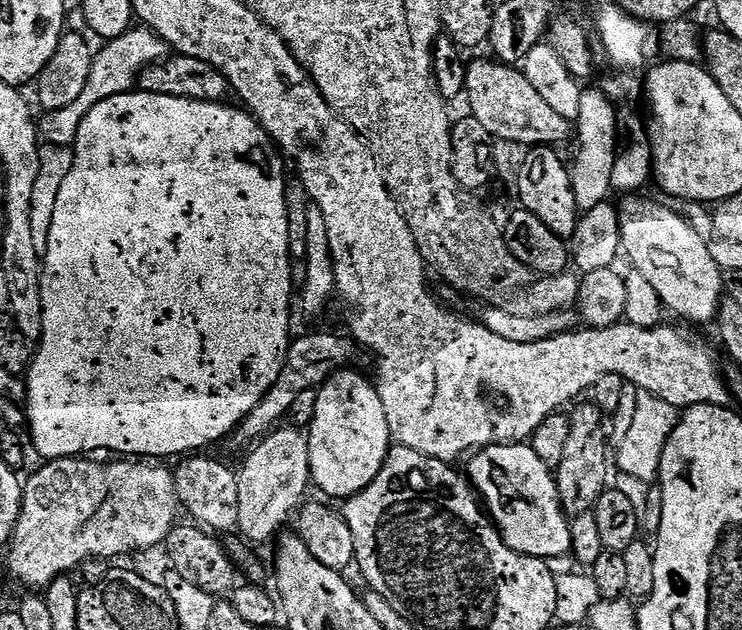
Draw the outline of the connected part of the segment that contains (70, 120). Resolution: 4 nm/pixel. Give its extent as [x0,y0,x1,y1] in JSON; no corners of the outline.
[47,26,170,145]

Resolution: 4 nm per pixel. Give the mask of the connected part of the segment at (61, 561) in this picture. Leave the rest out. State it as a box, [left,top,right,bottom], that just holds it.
[6,456,181,590]

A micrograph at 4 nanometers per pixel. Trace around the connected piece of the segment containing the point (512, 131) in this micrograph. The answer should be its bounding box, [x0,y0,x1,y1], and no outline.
[463,60,574,146]

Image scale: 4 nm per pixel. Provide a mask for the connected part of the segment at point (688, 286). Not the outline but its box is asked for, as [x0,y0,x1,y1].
[618,196,724,322]

